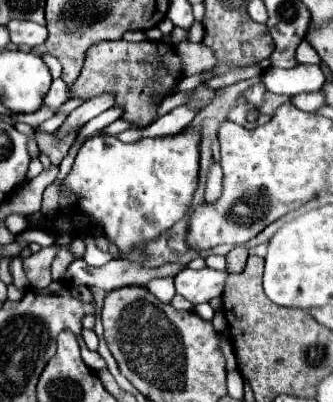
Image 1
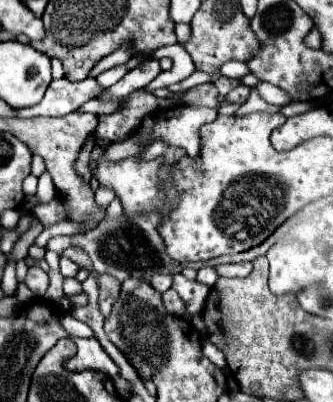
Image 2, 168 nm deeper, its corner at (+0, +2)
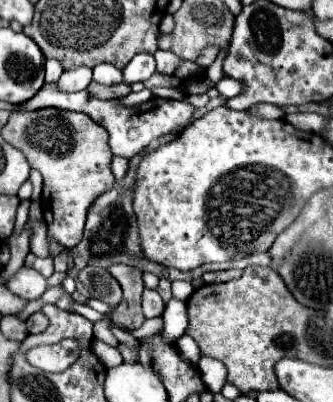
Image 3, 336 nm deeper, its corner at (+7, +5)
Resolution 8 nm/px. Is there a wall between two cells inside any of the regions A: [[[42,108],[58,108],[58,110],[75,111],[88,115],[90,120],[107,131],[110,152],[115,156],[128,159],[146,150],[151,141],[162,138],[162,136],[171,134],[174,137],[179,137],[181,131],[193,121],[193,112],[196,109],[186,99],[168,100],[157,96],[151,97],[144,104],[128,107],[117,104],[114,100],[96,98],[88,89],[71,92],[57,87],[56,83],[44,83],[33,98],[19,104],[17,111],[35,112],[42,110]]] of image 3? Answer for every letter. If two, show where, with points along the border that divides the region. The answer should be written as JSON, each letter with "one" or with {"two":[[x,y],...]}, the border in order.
{"A":"one"}

